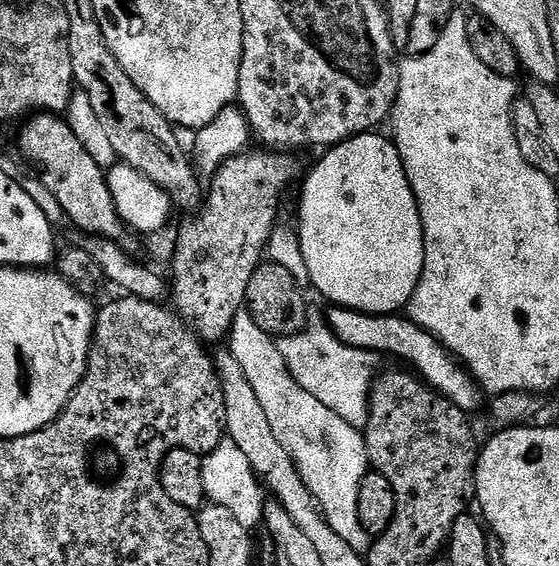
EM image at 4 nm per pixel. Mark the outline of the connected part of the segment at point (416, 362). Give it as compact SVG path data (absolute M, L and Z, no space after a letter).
M333 306L329 308L327 328L336 339L346 346L368 353L394 355L410 366L437 393L450 399L452 403L467 414L473 414L484 403L486 395L479 382L436 337L424 328L418 327L411 318L401 314L368 314L356 309Z

